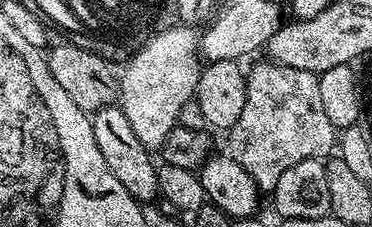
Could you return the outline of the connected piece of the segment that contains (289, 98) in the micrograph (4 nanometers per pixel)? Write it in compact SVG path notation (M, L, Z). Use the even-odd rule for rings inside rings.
M262 63L246 73L245 110L241 110L241 118L226 133L226 151L257 182L260 193L269 194L289 166L310 156L330 157L337 148L337 130L325 115L316 73Z

